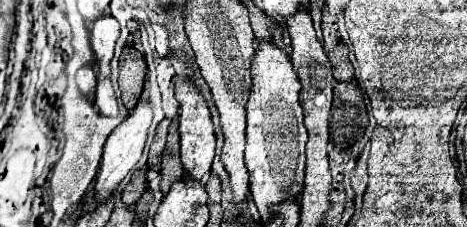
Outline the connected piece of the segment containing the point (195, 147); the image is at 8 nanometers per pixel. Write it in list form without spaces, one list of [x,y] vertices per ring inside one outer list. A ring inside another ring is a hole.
[[[179,79],[175,85],[175,97],[179,101],[179,137],[181,137],[181,163],[185,173],[191,179],[201,181],[203,175],[209,173],[211,161],[215,155],[215,133],[213,133],[213,123],[209,115],[209,107],[197,87],[189,83],[187,79]]]

